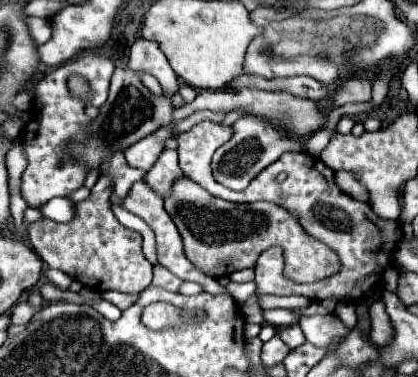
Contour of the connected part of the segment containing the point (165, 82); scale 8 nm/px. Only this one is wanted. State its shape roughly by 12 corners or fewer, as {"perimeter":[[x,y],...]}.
{"perimeter":[[138,37],[128,67],[152,73],[170,93],[178,77],[156,43]]}

